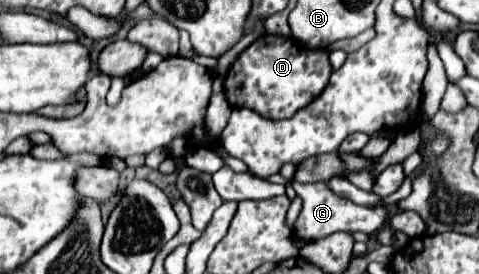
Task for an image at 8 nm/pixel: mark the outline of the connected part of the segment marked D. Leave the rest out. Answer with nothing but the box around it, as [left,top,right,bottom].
[224,34,332,118]

